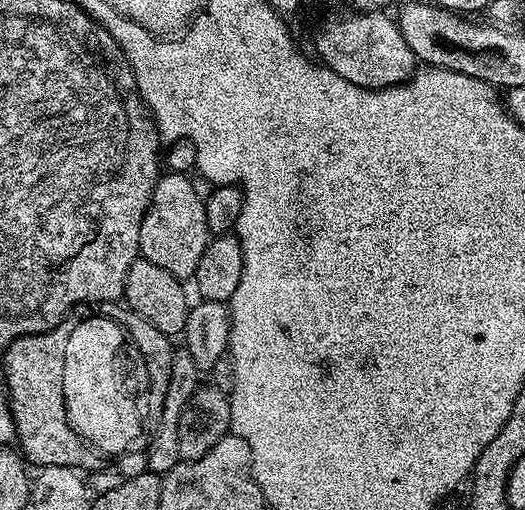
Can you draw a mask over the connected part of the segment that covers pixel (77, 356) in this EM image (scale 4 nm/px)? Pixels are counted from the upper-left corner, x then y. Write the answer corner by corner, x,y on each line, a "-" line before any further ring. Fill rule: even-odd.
103,316
76,321
69,344
65,344
63,395
67,418
76,434
103,456
127,450
139,438
139,414
123,395
115,375
115,361
123,342
125,346
123,330
111,317

